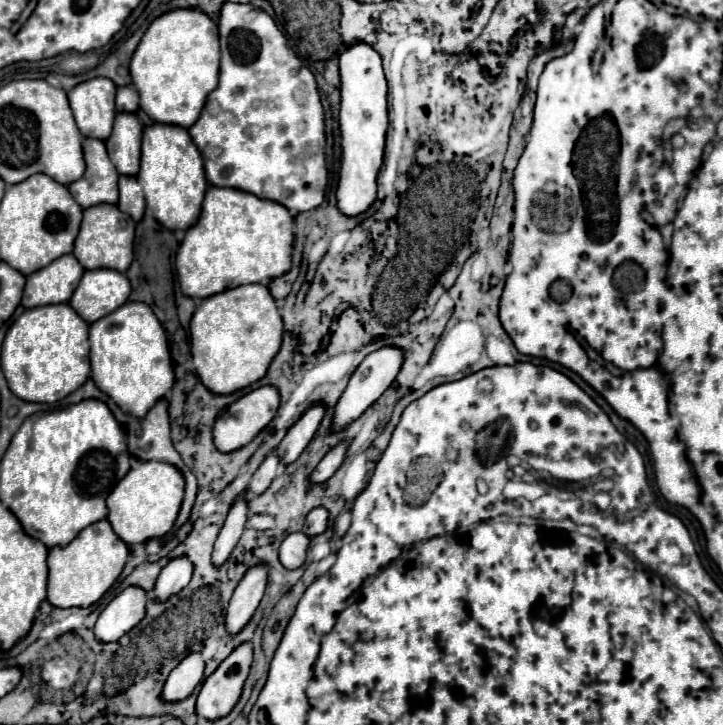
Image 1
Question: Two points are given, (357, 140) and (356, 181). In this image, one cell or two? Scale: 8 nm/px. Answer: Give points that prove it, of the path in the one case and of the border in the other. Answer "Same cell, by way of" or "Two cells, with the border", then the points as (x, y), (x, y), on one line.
Same cell, by way of (349, 161)

